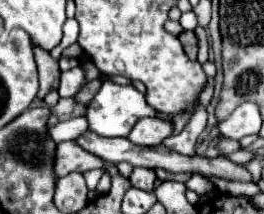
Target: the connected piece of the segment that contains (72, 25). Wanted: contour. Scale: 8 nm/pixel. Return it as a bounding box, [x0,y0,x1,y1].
[50,18,79,60]

